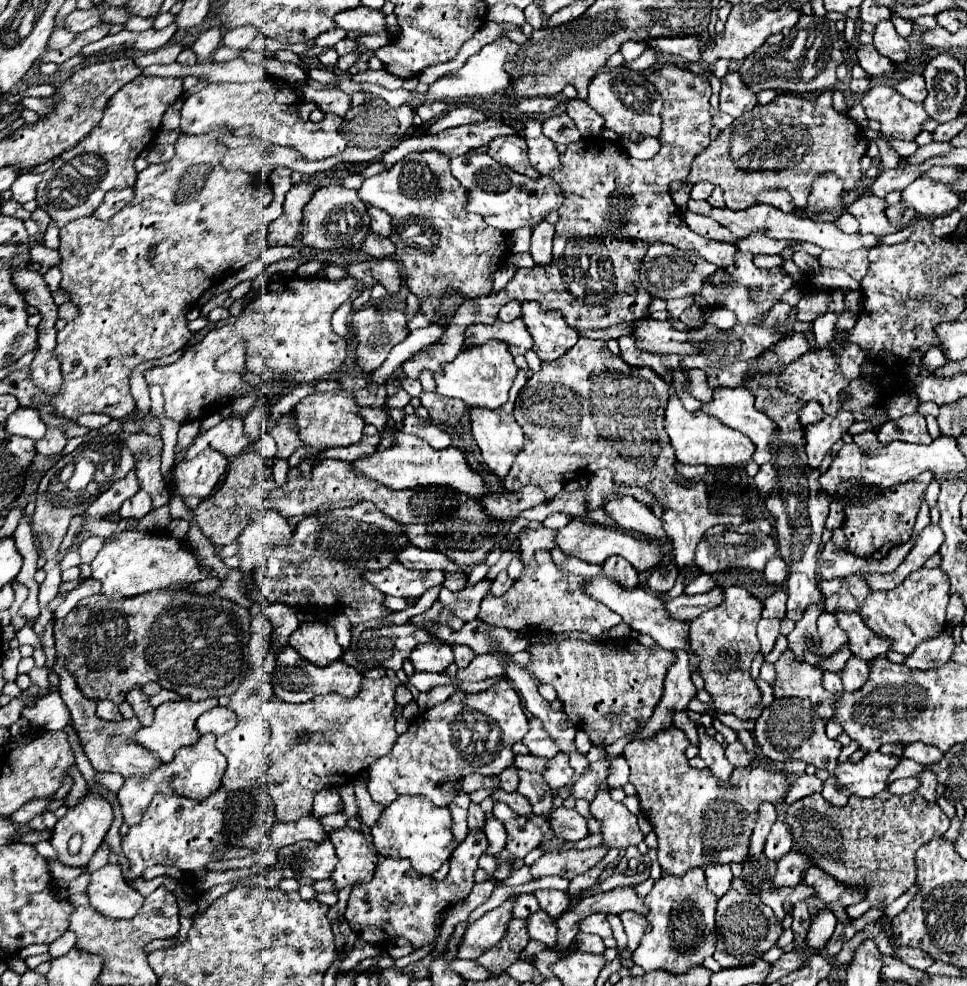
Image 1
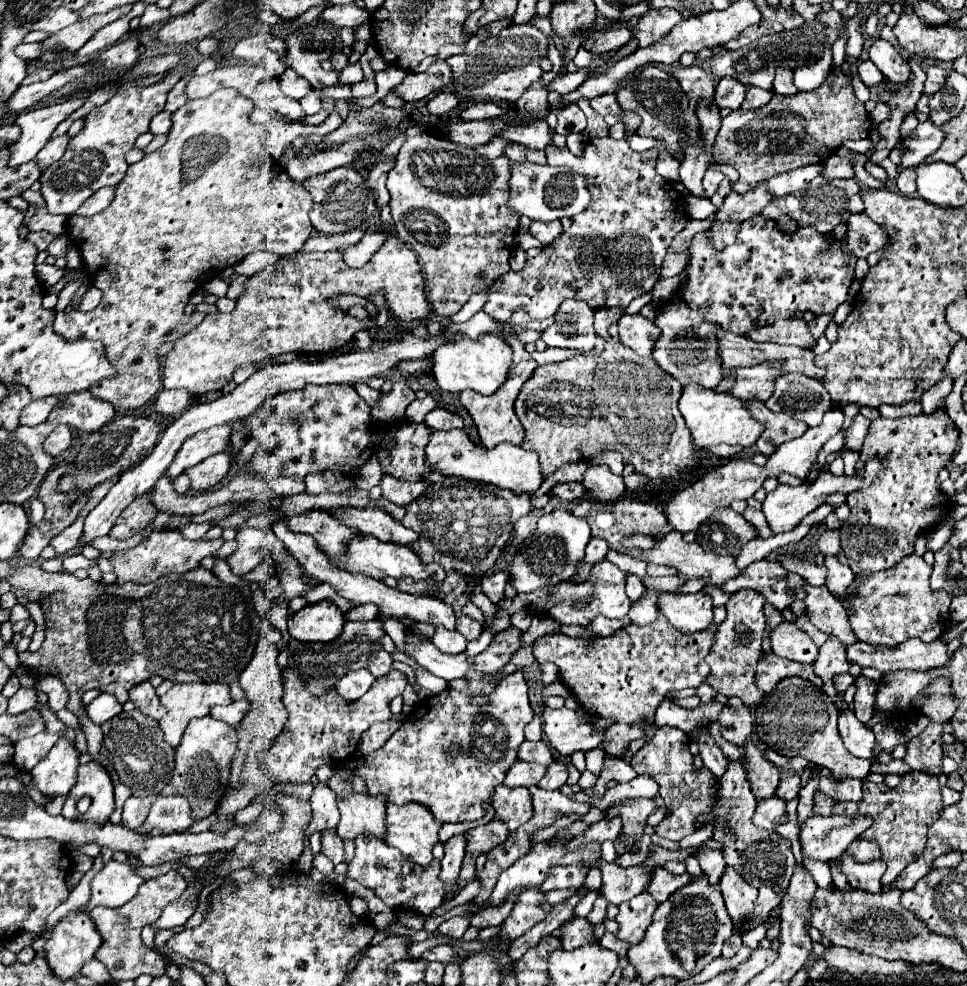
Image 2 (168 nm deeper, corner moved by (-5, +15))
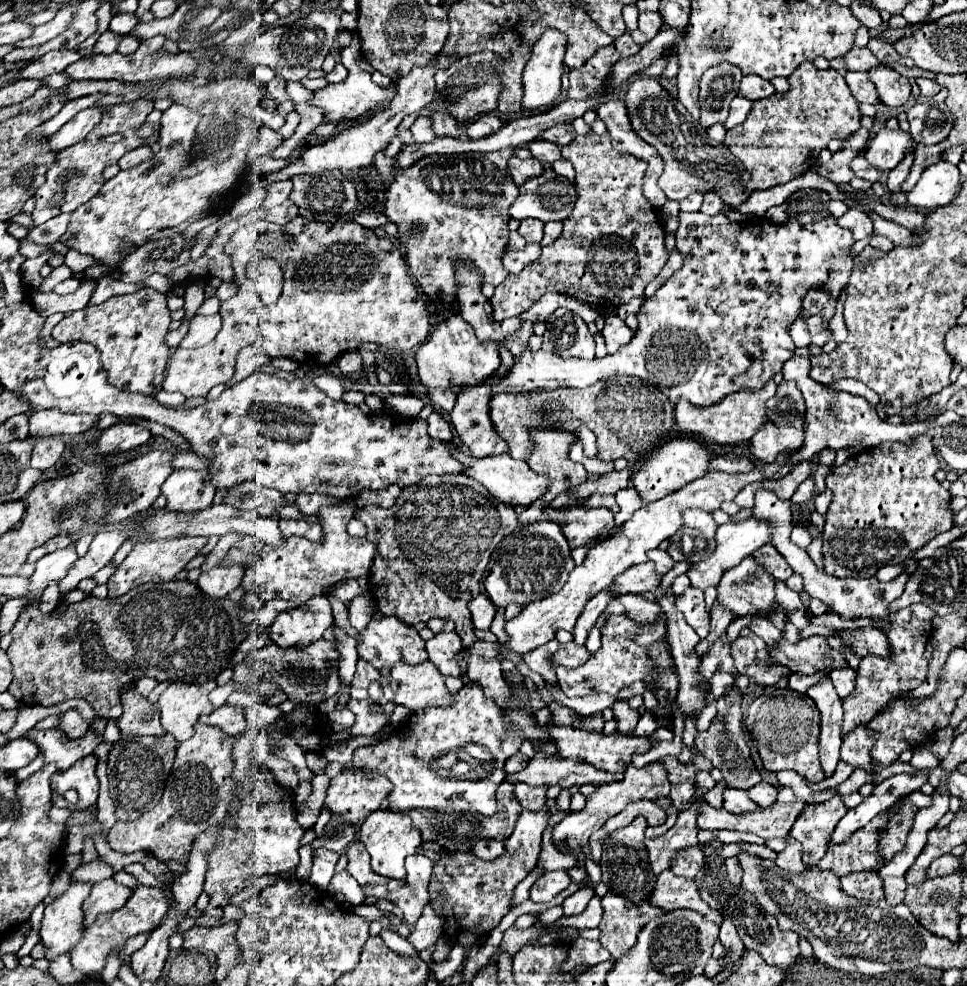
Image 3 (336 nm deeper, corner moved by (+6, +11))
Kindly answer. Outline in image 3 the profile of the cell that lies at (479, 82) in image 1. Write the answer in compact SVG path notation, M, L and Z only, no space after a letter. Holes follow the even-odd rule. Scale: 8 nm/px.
M358 32L353 33L351 45L341 51L341 59L349 71L347 79L341 81L341 83L331 83L331 85L325 85L323 89L315 91L313 93L313 99L311 99L311 105L313 107L319 107L323 109L323 115L327 117L327 121L331 123L337 123L337 121L355 121L359 117L365 115L365 111L371 111L373 107L381 107L381 105L387 105L393 97L395 97L395 87L391 85L389 89L381 89L379 85L375 85L371 81L371 75L365 73L361 67L359 67L358 60L361 57L361 42L357 37Z

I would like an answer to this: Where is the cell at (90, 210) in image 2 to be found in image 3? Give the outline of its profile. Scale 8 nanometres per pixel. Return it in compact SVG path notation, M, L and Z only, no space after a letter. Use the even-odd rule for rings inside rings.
M61 213L61 217L53 217L53 219L45 221L43 225L33 227L25 239L29 243L37 243L37 245L51 245L51 243L59 241L59 237L67 231L69 217L71 217L69 213Z

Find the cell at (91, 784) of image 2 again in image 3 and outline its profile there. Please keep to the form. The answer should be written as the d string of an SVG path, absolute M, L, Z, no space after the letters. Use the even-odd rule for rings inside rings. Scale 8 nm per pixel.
M87 755L77 765L71 765L65 769L65 773L53 773L51 777L51 789L53 789L53 805L57 807L69 807L71 811L83 811L97 801L99 791L99 779L97 779L97 757ZM77 789L79 801L75 805L65 801L65 791Z

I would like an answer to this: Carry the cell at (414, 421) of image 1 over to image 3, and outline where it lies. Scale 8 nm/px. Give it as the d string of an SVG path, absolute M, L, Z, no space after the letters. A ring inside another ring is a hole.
M433 411L433 413L429 415L427 423L429 423L429 435L431 435L433 439L451 441L451 437L453 437L453 435L451 435L451 425L449 425L449 421L447 421L441 413Z

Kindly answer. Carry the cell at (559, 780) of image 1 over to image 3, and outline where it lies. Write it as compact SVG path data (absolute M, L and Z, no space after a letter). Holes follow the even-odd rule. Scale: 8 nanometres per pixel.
M517 783L513 795L517 797L517 801L521 803L523 809L537 811L537 809L543 809L543 805L545 805L545 791L547 791L547 787L529 787L525 783Z

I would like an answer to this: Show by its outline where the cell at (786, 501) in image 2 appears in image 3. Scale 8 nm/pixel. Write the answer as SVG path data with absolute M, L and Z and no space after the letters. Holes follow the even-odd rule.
M755 517L745 519L741 523L719 525L717 527L717 537L715 537L715 543L717 543L715 551L705 561L691 565L689 571L687 571L687 577L691 579L691 587L701 589L701 591L705 591L707 587L715 587L721 581L721 577L723 577L723 573L727 569L737 567L745 557L749 557L753 551L757 551L759 547L763 547L765 543L769 543L769 539L771 539L771 527L769 527L769 523L759 521Z

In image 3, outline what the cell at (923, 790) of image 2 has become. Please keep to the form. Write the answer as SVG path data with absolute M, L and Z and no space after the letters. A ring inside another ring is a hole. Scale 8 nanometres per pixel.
M903 797L903 809L901 813L893 815L887 829L881 831L881 843L879 843L879 853L883 857L883 861L893 859L895 853L899 853L905 847L909 829L913 825L913 817L917 813L917 807L913 807L909 803L907 797Z

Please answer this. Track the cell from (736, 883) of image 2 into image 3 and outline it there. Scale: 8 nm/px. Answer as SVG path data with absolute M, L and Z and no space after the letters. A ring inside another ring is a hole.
M737 857L727 859L727 861L725 861L725 869L727 869L729 881L731 881L733 885L739 885L739 883L741 883L741 863L737 861Z

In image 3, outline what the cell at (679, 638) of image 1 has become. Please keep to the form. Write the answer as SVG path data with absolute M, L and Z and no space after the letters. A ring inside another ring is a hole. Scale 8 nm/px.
M687 587L685 595L677 597L675 607L677 607L677 611L681 611L685 615L685 621L697 631L697 635L701 639L705 639L709 635L709 613L705 609L703 591L699 591L695 587Z

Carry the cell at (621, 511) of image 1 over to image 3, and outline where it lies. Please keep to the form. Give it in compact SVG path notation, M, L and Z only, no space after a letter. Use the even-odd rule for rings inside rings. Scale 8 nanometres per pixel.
M533 429L533 441L535 441L535 451L533 455L529 455L525 461L529 463L529 467L535 471L535 473L545 473L553 479L553 487L549 489L549 493L539 499L537 503L533 503L527 511L523 511L519 515L519 523L531 523L531 521L539 521L543 519L543 513L541 513L541 507L539 505L545 505L547 501L555 499L555 495L567 491L569 487L575 487L575 485L581 485L583 481L587 481L587 471L583 465L579 463L573 463L568 457L568 452L571 443L577 441L577 433L569 433L569 431L557 431L557 429Z

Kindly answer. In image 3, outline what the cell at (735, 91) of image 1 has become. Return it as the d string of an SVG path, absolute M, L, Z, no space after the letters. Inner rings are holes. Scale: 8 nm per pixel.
M735 97L735 99L731 101L729 117L727 117L727 121L723 123L723 127L725 127L725 129L731 129L731 127L739 125L741 121L745 121L745 117L747 117L751 105L753 105L753 103L751 103L749 99L745 99L745 97Z

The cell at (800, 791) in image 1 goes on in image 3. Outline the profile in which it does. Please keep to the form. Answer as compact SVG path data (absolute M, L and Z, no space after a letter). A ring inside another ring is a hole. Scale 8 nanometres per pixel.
M761 781L761 783L755 785L753 789L749 789L747 795L749 795L749 799L751 799L753 803L757 803L759 807L769 807L769 805L773 805L773 801L775 801L775 797L777 797L777 789L775 789L773 785Z

